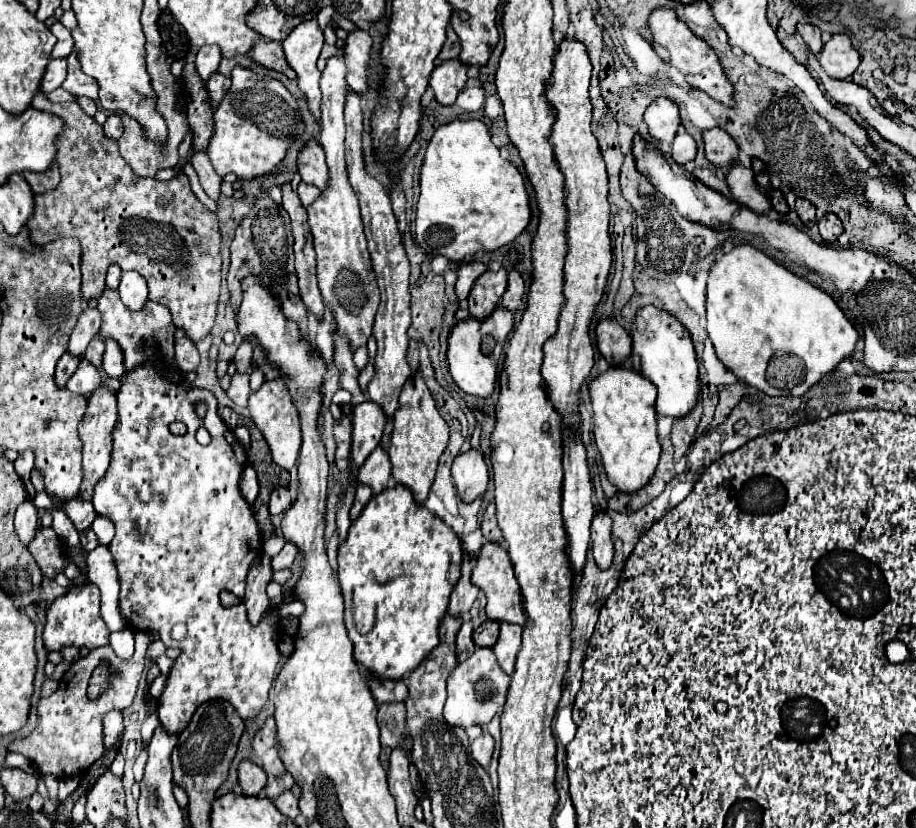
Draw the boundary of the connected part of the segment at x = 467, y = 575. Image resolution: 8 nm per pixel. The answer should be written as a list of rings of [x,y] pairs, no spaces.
[[[465,552],[465,560],[463,560],[463,572],[461,572],[461,580],[455,586],[455,592],[451,594],[451,604],[447,614],[453,618],[469,618],[469,608],[473,606],[475,598],[477,598],[479,588],[471,584],[471,564],[469,564],[469,554]]]

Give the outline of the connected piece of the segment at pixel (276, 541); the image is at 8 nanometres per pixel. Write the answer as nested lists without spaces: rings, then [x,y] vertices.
[[[273,535],[264,543],[264,552],[270,557],[277,555],[285,544],[285,539],[282,536]]]

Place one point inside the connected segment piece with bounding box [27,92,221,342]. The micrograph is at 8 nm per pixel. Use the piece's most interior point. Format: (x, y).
(159, 229)

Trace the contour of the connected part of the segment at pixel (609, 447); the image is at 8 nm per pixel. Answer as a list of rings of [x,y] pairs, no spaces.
[[[619,366],[599,374],[589,384],[589,390],[595,418],[595,444],[601,452],[607,478],[619,492],[639,492],[639,488],[653,476],[661,454],[657,440],[655,386],[635,370]]]

